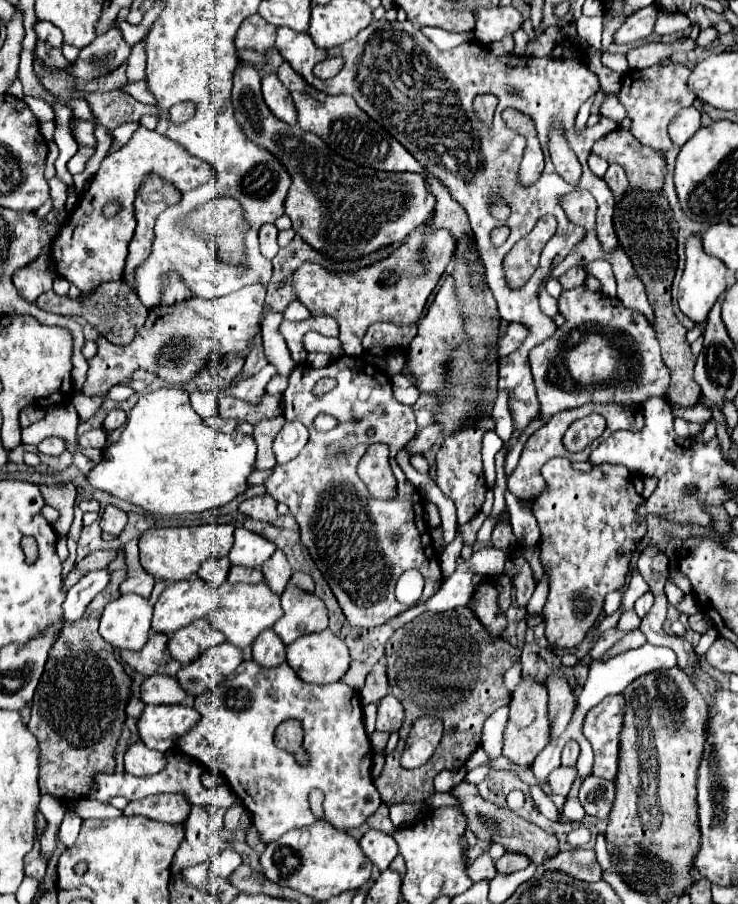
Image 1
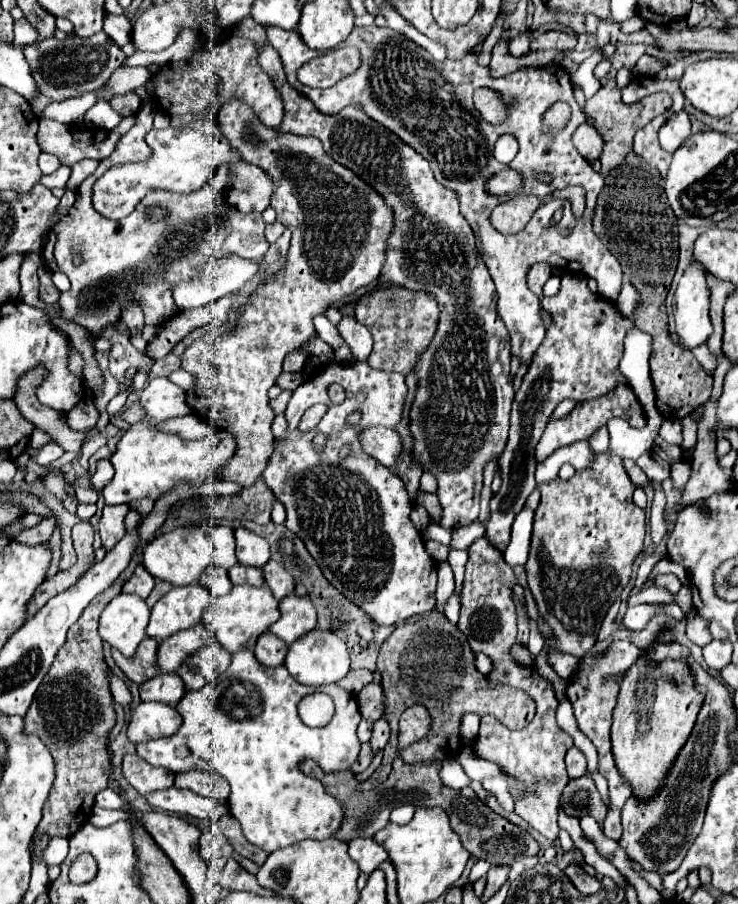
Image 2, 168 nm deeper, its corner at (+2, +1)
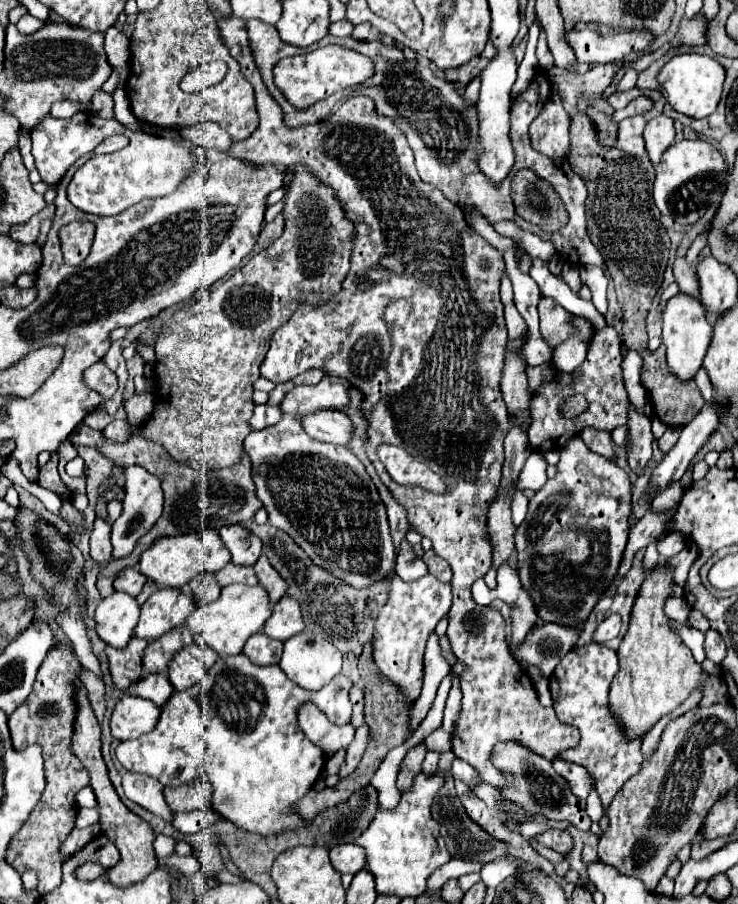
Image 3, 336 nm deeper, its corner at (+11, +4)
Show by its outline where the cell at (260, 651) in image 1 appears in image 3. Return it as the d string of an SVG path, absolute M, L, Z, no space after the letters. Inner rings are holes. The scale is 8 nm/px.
M255 633L247 639L243 653L255 665L273 665L273 663L279 663L279 659L281 659L283 643L267 637L265 633Z

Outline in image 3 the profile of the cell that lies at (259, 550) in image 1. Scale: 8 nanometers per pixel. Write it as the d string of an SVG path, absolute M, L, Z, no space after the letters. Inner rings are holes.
M231 525L231 527L223 527L219 531L221 541L225 543L225 547L231 553L231 561L235 565L253 565L259 555L261 555L261 539L257 539L257 535L253 535L251 531L247 531L241 525Z

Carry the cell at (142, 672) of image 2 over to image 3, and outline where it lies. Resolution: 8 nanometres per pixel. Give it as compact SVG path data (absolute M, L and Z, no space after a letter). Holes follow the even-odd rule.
M133 637L125 649L105 647L107 659L109 659L109 671L113 677L113 683L117 689L127 691L127 687L141 679L143 675L143 649L147 647L147 641Z

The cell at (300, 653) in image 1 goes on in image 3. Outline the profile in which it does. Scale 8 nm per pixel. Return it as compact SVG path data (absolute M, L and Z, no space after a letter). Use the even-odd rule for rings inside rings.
M301 631L299 635L285 641L285 651L283 651L279 665L293 683L297 683L303 689L317 691L317 689L325 687L335 675L341 673L341 653L323 637L319 637L311 631Z

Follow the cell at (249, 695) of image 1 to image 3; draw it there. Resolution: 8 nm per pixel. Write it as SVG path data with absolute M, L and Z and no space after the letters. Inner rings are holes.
M239 653L239 655L233 655L233 657L219 657L217 663L209 669L209 701L205 697L205 683L203 683L203 691L197 691L197 699L191 697L191 689L189 691L181 691L181 693L173 693L173 697L161 707L161 717L159 717L159 723L155 725L155 729L147 735L141 735L139 739L133 739L133 741L123 741L115 755L119 759L119 763L123 765L123 769L131 771L131 773L141 773L141 775L149 775L153 779L157 779L161 785L165 787L179 787L179 785L185 785L189 781L195 781L195 779L205 779L211 783L213 787L213 797L211 797L211 807L215 813L219 813L223 819L231 821L233 825L237 825L241 831L251 831L251 833L259 833L259 835L275 835L275 833L281 833L285 829L295 829L295 827L301 827L303 825L303 819L293 811L293 805L313 787L313 783L317 781L323 765L325 765L325 755L321 753L321 749L317 745L313 745L305 733L301 733L299 725L297 725L297 709L299 705L305 703L305 699L313 699L313 705L317 705L317 709L321 709L321 713L325 713L329 717L331 723L335 725L345 725L349 723L351 719L351 703L349 703L349 689L351 689L351 681L345 677L345 675L337 675L329 685L325 685L321 691L313 693L313 691L305 691L301 689L299 685L295 685L293 681L287 679L287 675L281 671L279 665L267 665L267 667L259 667L259 665L253 665L249 661L249 657L245 657L245 653Z

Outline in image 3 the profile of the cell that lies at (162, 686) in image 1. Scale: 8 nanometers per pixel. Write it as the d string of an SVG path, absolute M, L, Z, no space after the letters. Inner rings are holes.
M155 673L155 675L145 675L143 679L135 681L131 687L129 687L129 693L135 695L135 697L141 697L141 699L149 699L153 701L155 705L163 705L171 695L173 695L173 685L169 683L169 679L161 673Z

